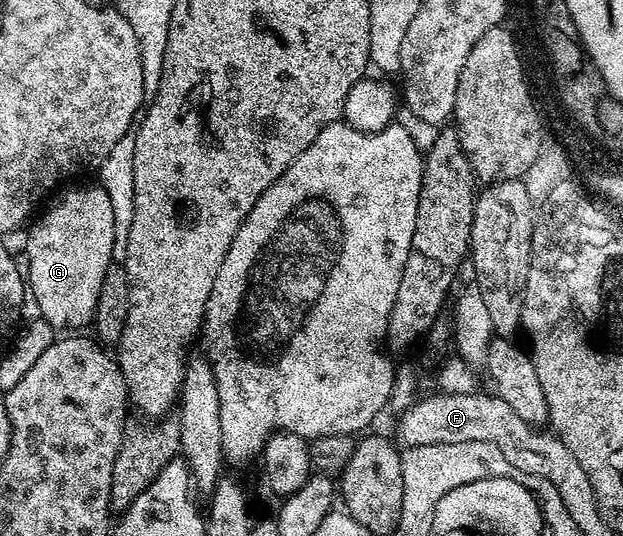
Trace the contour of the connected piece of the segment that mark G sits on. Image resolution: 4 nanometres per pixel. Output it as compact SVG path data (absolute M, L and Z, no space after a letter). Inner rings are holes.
M77 186L74 190L64 190L56 195L58 198L45 211L42 209L36 215L37 223L29 230L29 239L25 242L25 250L29 253L27 290L38 300L40 317L50 322L54 331L77 332L80 326L88 327L94 321L104 274L114 261L113 216L111 204L101 188L92 190L89 186Z

